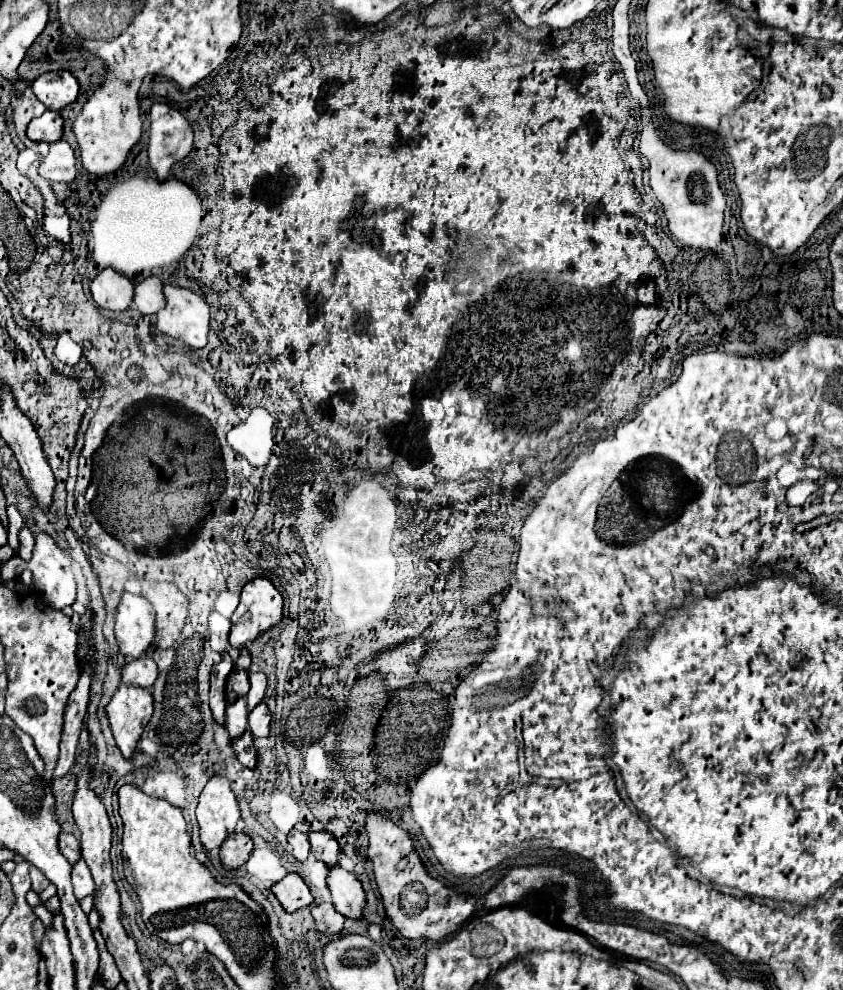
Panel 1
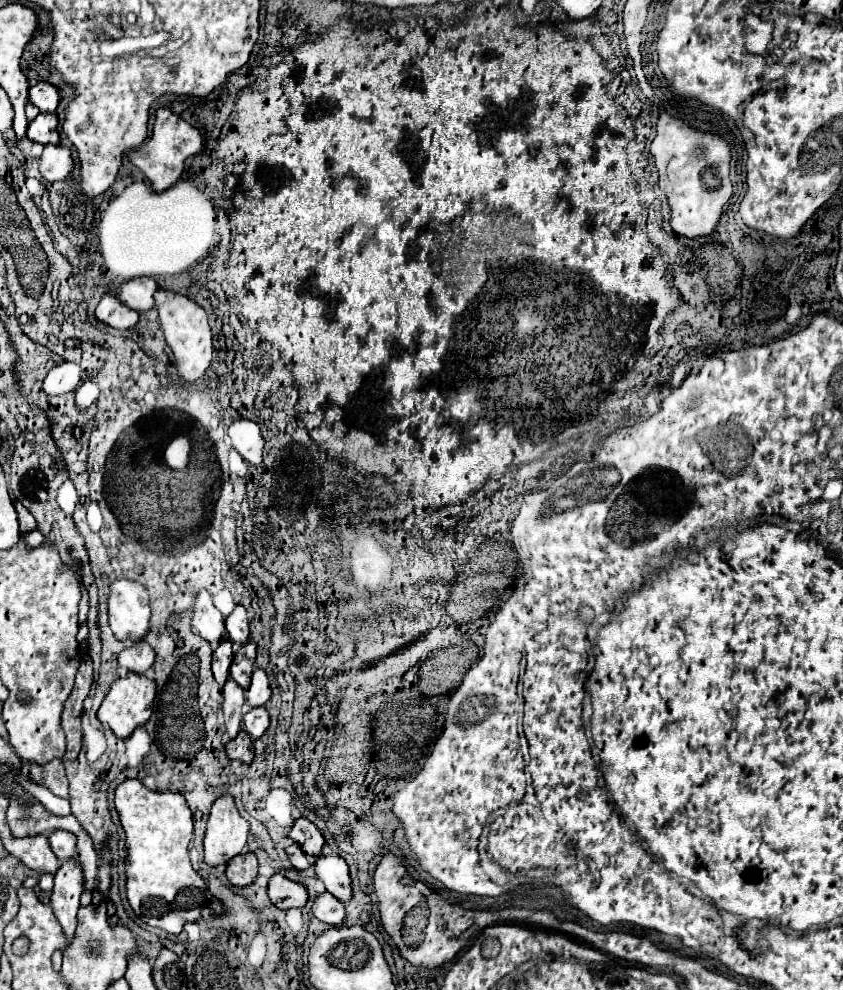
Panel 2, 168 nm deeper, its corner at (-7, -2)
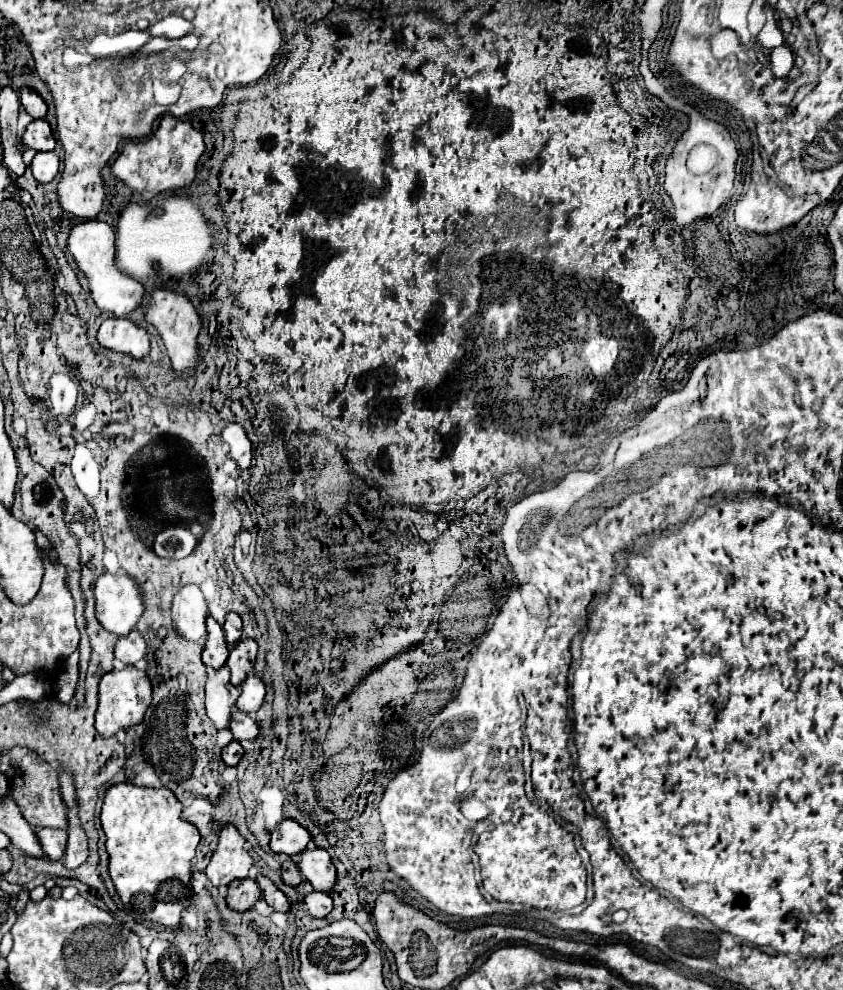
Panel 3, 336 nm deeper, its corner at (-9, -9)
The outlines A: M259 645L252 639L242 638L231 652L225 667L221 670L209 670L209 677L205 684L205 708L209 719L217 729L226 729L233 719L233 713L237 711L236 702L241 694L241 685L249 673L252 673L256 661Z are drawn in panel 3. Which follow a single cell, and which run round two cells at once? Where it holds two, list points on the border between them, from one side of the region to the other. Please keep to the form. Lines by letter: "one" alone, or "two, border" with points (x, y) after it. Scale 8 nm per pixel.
A: two, border (227, 665), (230, 674), (229, 680), (234, 685), (240, 686)

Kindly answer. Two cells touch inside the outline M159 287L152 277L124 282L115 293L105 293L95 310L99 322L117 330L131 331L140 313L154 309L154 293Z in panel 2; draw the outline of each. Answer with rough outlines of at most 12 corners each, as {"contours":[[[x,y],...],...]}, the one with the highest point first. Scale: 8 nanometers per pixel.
{"contours":[[[152,277],[124,282],[116,298],[136,312],[154,309]],[[105,293],[95,310],[99,322],[131,331],[140,313]]]}

